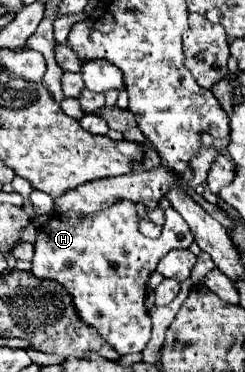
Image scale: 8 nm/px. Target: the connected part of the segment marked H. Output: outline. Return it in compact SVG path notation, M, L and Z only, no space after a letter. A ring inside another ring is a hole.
M118 201L112 209L92 215L64 213L52 217L38 229L32 275L50 279L72 295L78 317L94 327L120 355L138 353L150 341L150 317L144 307L146 287L158 261L172 249L188 249L194 243L192 231L180 213L166 209L166 223L158 239L148 239L138 231L138 213L132 201Z

